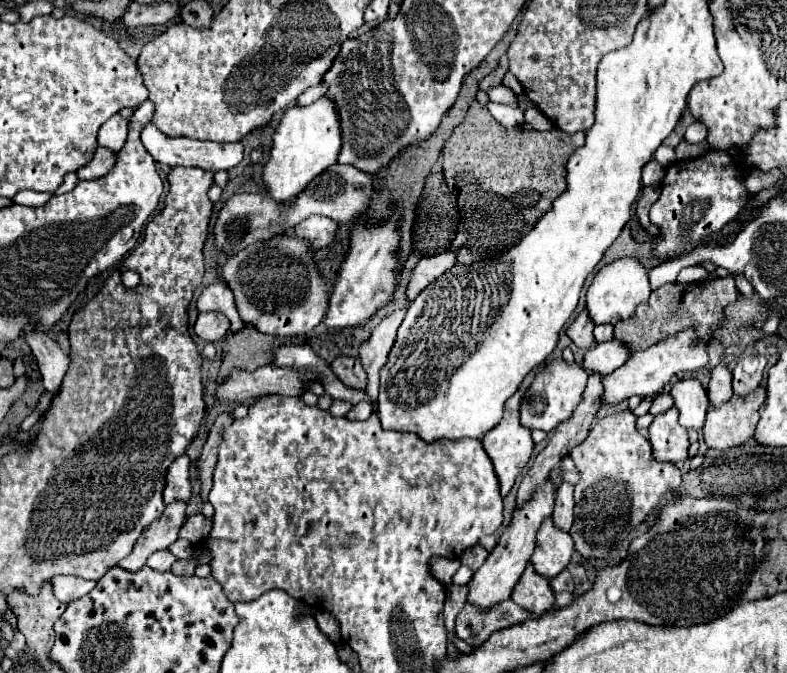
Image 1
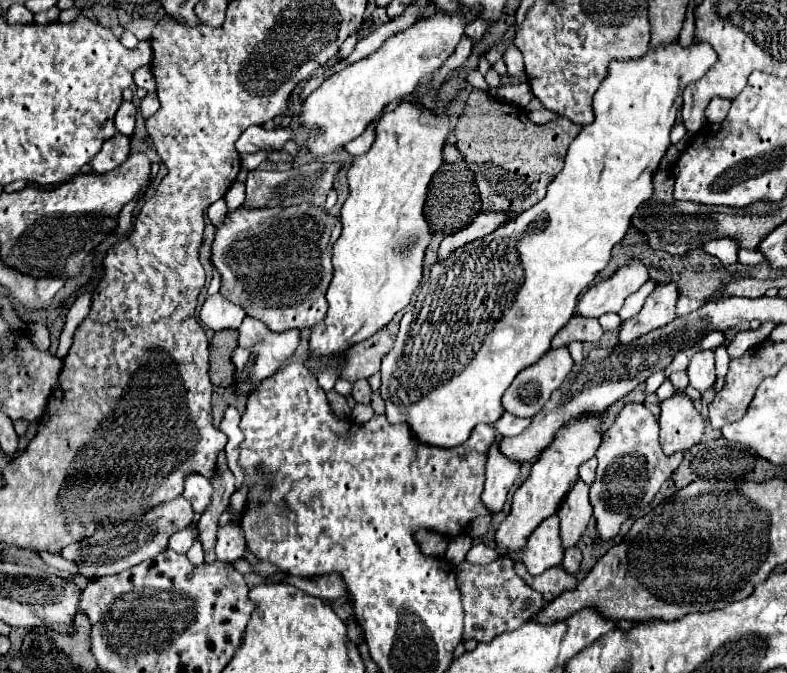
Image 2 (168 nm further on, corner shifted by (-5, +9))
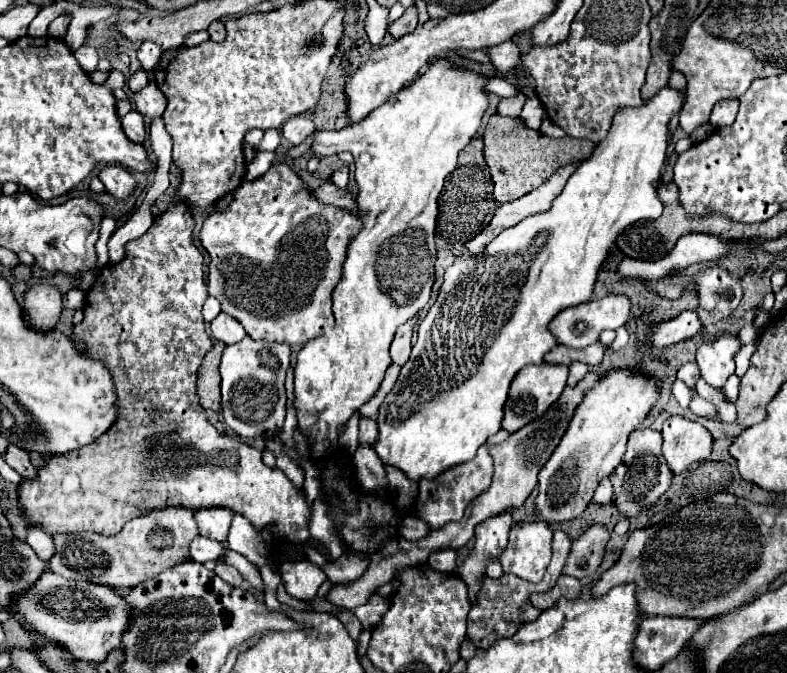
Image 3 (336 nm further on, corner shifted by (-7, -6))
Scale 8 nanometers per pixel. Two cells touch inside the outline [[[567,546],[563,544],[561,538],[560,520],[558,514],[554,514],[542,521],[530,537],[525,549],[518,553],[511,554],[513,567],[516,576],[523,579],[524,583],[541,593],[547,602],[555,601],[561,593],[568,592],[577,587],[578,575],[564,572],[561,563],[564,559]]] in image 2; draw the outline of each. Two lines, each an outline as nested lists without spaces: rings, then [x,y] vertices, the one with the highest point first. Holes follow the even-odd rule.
[[[554,514],[542,521],[530,537],[525,549],[511,554],[513,562],[521,561],[528,573],[533,576],[540,575],[551,567],[561,565],[567,546],[561,538],[560,520]]]
[[[521,561],[513,562],[513,567],[516,576],[523,579],[526,585],[541,593],[546,603],[555,601],[561,593],[576,588],[579,579],[578,575],[564,572],[561,565],[551,567],[537,576],[528,573]]]

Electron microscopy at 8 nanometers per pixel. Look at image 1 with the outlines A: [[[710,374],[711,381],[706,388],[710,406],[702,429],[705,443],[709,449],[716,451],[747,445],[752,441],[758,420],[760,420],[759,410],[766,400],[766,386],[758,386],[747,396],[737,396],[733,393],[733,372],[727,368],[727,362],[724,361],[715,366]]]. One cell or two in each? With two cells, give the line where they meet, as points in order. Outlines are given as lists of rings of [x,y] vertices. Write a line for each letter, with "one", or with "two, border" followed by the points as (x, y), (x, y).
A: two, border (733, 393), (729, 399), (720, 405), (710, 405)

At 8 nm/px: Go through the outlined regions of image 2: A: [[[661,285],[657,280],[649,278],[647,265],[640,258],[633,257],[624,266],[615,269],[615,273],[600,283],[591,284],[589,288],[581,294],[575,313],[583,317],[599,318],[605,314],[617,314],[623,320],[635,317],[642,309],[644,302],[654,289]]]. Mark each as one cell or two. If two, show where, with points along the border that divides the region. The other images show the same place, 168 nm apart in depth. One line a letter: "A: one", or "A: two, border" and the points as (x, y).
A: two, border (649, 280), (646, 280), (623, 302), (618, 313)

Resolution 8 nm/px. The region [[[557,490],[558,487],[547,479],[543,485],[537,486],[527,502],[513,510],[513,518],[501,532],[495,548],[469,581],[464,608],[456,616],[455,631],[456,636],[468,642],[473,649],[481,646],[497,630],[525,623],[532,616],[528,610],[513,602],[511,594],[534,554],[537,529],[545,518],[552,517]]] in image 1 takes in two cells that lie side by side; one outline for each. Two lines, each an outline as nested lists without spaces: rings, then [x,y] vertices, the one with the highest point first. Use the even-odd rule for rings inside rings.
[[[547,479],[543,485],[538,485],[535,492],[522,505],[513,510],[513,518],[503,532],[497,544],[489,552],[486,560],[474,572],[473,579],[469,581],[466,601],[479,609],[492,609],[493,606],[511,599],[515,584],[521,578],[527,564],[530,563],[536,542],[536,533],[545,518],[552,517],[558,487]]]
[[[512,599],[500,602],[492,609],[479,609],[465,601],[464,608],[456,616],[456,636],[477,648],[494,632],[525,623],[532,614],[513,602]]]

